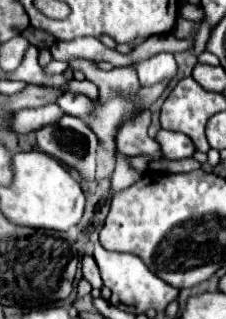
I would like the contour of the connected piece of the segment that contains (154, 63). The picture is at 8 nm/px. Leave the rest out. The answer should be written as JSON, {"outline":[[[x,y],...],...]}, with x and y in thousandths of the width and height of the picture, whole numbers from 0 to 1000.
{"outline":[[[712,163],[650,188],[597,194],[597,207],[624,270],[677,270],[721,251],[765,251],[783,238],[783,194],[748,163]]]}

